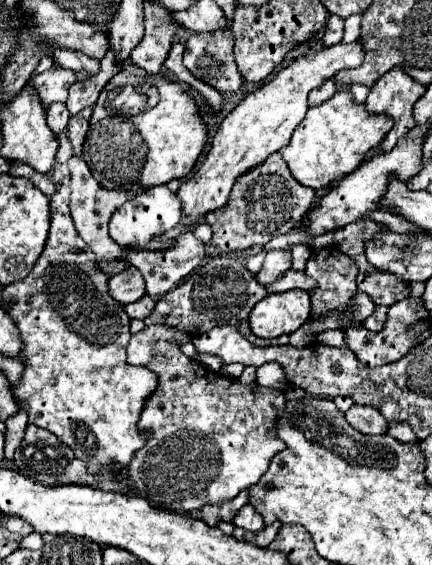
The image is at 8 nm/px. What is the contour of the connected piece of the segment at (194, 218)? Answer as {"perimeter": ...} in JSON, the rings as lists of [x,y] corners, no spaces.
{"perimeter":[[[340,42],[336,46],[322,48],[320,52],[312,52],[308,56],[294,60],[288,68],[284,68],[276,78],[272,78],[260,90],[248,94],[222,120],[202,168],[194,174],[194,178],[186,180],[178,188],[176,196],[182,204],[180,226],[174,228],[172,232],[166,232],[166,236],[156,236],[156,240],[152,240],[152,244],[148,244],[148,248],[138,248],[138,250],[172,248],[176,242],[176,236],[180,236],[180,232],[192,230],[192,226],[202,222],[208,212],[224,208],[228,204],[228,196],[230,196],[234,180],[238,180],[238,176],[244,176],[244,172],[250,172],[252,168],[256,168],[256,164],[262,164],[262,160],[266,160],[270,154],[288,146],[294,128],[306,116],[308,92],[318,88],[324,80],[332,78],[336,72],[340,72],[344,68],[356,68],[358,64],[362,64],[362,58],[364,58],[364,48],[360,46],[360,42],[352,42],[352,44]]]}

